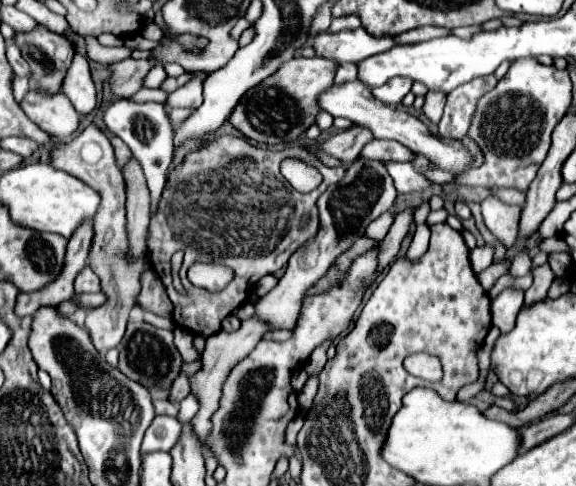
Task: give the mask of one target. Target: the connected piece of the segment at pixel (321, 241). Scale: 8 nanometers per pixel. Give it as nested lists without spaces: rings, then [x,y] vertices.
[[[365,159],[353,161],[347,167],[347,175],[343,177],[343,181],[339,181],[337,185],[331,185],[317,201],[319,219],[321,219],[319,233],[295,251],[295,255],[289,259],[285,275],[277,283],[277,287],[253,303],[255,315],[245,319],[241,323],[241,327],[233,333],[219,331],[213,337],[207,337],[207,345],[201,355],[203,367],[201,367],[201,371],[197,371],[195,375],[189,377],[191,393],[195,393],[201,401],[199,413],[193,417],[193,427],[201,441],[205,441],[205,437],[211,431],[211,415],[219,407],[223,379],[227,379],[235,361],[241,361],[243,357],[247,357],[249,351],[263,339],[265,333],[281,331],[281,329],[289,329],[289,331],[295,329],[301,307],[303,307],[303,299],[307,297],[307,291],[321,277],[327,275],[327,271],[331,269],[335,259],[341,253],[345,253],[353,245],[353,241],[365,233],[367,225],[395,203],[395,197],[397,197],[397,191],[393,187],[393,179],[389,177],[383,163],[365,161]]]

